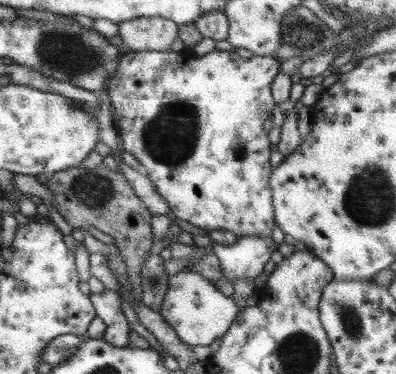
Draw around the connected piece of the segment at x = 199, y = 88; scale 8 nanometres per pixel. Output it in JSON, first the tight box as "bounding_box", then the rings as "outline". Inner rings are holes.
{"bounding_box":[107,50,281,237],"outline":[[[214,50],[202,57],[186,60],[184,64],[168,64],[168,51],[129,51],[120,58],[118,69],[114,77],[108,81],[107,93],[111,100],[111,111],[114,112],[113,120],[118,137],[123,143],[124,152],[132,153],[148,171],[147,177],[154,184],[156,192],[169,204],[169,209],[190,224],[207,230],[229,230],[238,237],[242,236],[271,236],[274,230],[274,212],[272,189],[269,185],[269,176],[273,166],[270,165],[272,144],[264,131],[264,122],[271,119],[272,110],[277,106],[271,95],[272,82],[281,74],[281,64],[273,56],[256,56],[241,58],[238,53],[226,50]]]}

